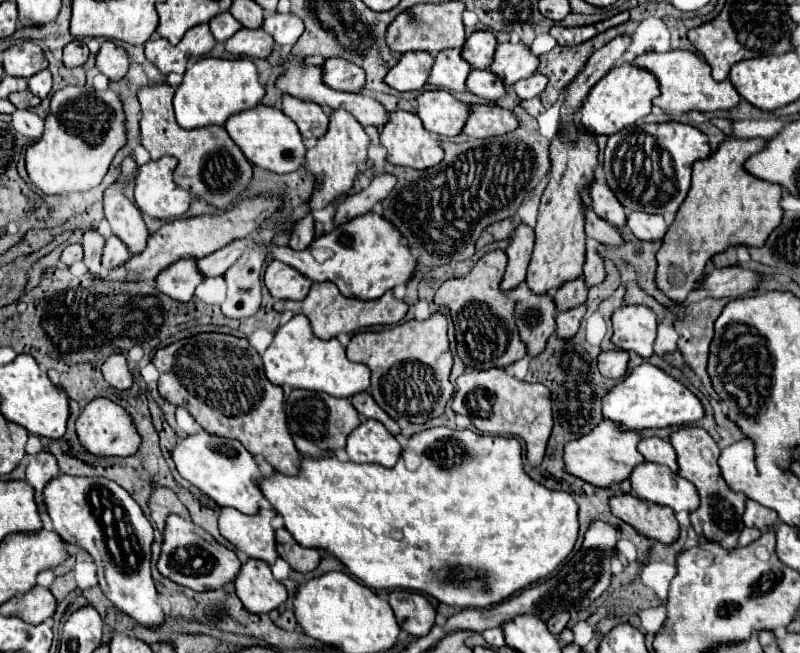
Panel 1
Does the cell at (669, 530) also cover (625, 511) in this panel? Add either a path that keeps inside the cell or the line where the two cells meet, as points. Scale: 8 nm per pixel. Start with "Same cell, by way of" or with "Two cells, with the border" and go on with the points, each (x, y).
Same cell, by way of (641, 523)

